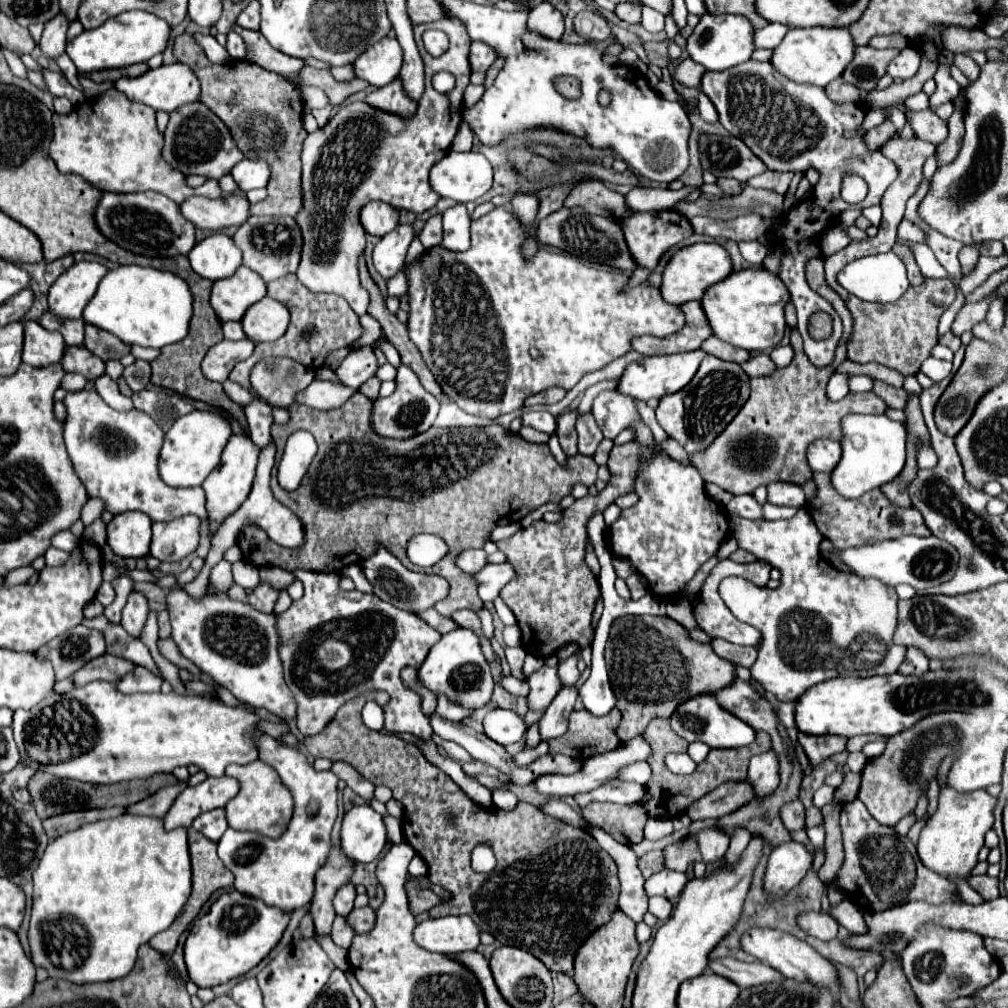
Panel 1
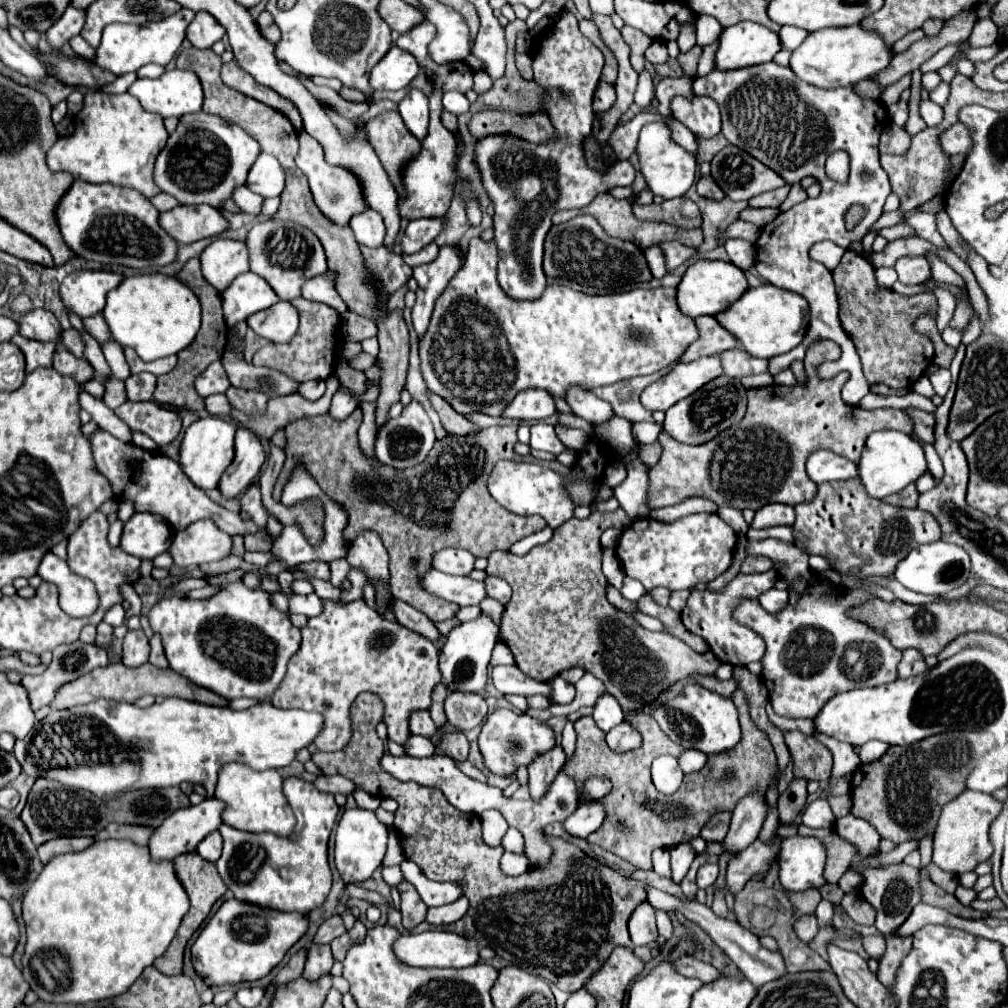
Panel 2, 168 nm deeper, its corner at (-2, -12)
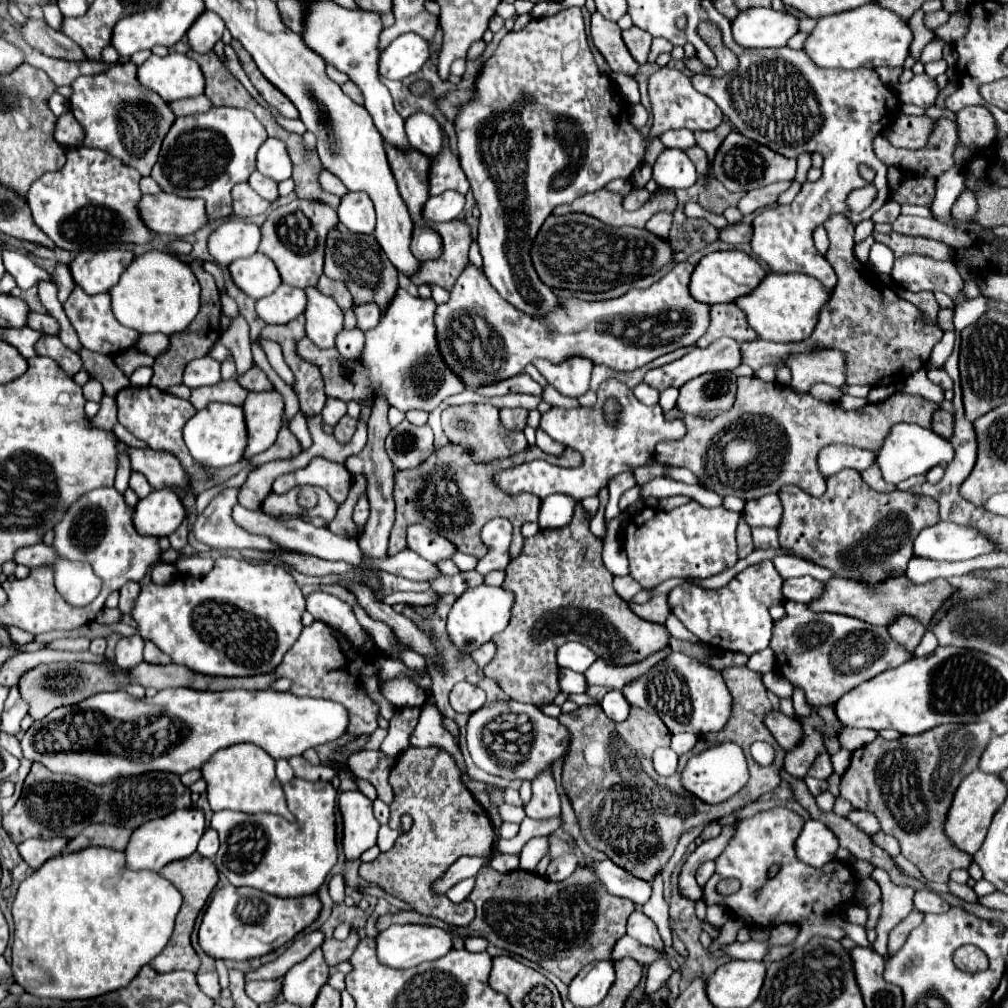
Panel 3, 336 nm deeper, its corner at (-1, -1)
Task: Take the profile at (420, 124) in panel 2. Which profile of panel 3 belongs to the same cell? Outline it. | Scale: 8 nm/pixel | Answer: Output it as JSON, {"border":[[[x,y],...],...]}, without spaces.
{"border":[[[415,113],[405,121],[405,131],[411,141],[411,147],[429,159],[437,157],[443,151],[443,137],[437,121],[427,113]]]}

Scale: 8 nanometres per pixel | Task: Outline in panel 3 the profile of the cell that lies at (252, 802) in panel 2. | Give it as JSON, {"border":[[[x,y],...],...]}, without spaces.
{"border":[[[239,743],[221,749],[201,767],[201,775],[207,781],[207,799],[213,811],[221,809],[233,809],[243,813],[267,811],[281,815],[287,821],[293,821],[293,815],[287,809],[281,783],[275,777],[275,761],[273,757],[267,757],[267,753],[263,753],[263,749],[259,749],[257,745]]]}

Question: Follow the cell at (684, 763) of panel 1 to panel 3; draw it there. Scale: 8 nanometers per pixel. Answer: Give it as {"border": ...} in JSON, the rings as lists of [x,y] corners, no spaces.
{"border":[[[657,749],[653,753],[653,765],[659,775],[673,775],[677,769],[677,753],[673,749]]]}

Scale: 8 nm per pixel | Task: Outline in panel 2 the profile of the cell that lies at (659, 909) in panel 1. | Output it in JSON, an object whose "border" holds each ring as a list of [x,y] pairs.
{"border":[[[664,910],[656,912],[656,922],[658,922],[658,934],[662,938],[670,938],[672,936],[672,920]]]}

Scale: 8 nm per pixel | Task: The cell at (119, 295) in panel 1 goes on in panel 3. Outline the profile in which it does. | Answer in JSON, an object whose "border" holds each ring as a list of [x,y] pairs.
{"border":[[[157,249],[135,257],[109,295],[117,321],[139,333],[181,333],[199,311],[199,283],[189,263],[183,263],[175,253]]]}

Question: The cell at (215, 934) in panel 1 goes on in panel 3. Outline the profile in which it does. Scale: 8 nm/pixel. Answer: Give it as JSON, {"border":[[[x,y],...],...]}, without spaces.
{"border":[[[227,885],[219,889],[201,921],[199,943],[203,951],[215,959],[251,959],[261,957],[309,927],[321,913],[321,901],[311,897],[275,897],[251,887]]]}

